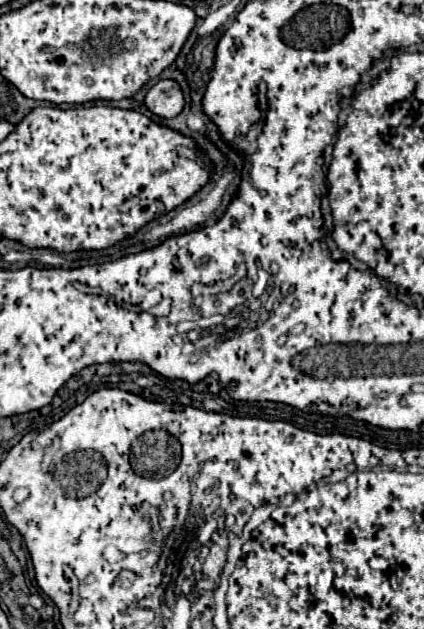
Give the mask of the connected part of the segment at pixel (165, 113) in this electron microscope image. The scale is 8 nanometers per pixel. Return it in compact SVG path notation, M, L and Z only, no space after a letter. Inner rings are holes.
M159 80L147 90L143 104L159 118L173 118L183 110L183 96L173 80Z

